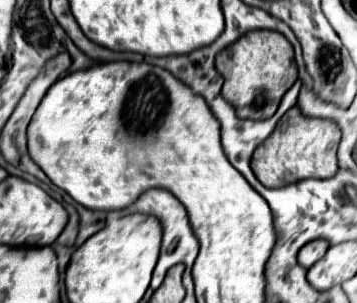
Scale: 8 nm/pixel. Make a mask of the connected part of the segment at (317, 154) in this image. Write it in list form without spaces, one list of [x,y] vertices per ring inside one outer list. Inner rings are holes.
[[[291,108],[277,124],[275,132],[255,150],[251,168],[259,182],[269,188],[287,186],[305,178],[331,178],[337,174],[337,146],[341,130],[331,120],[305,118],[299,108]]]

